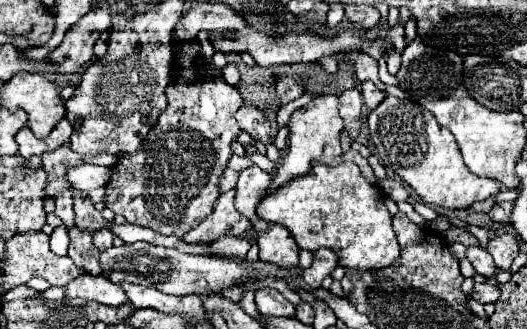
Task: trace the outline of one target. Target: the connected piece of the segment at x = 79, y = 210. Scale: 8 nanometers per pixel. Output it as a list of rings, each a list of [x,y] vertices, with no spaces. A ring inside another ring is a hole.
[[[71,190],[71,192],[73,192],[73,200],[75,200],[77,228],[81,228],[83,232],[89,232],[89,234],[97,232],[99,228],[111,230],[111,222],[101,216],[101,212],[93,206],[93,202],[85,196],[85,192],[81,192],[81,190]]]

